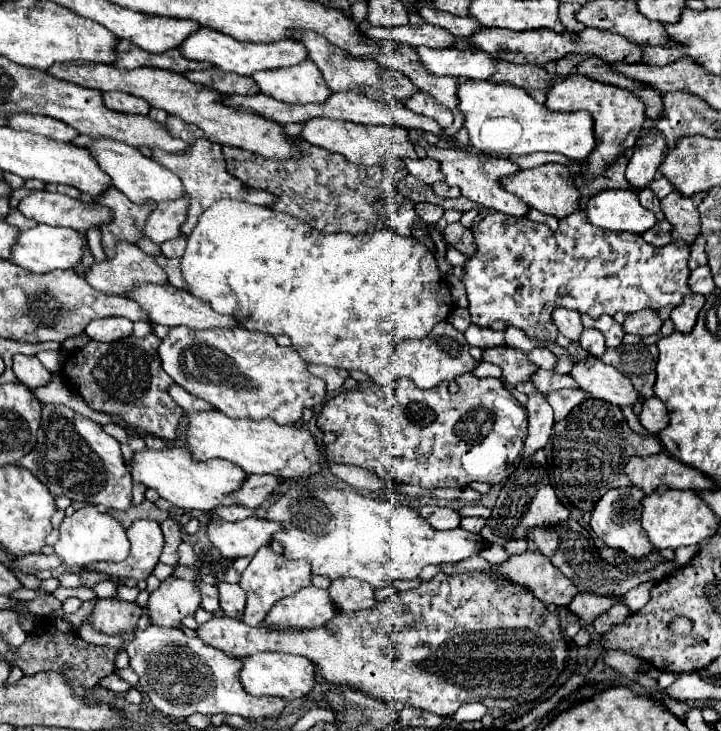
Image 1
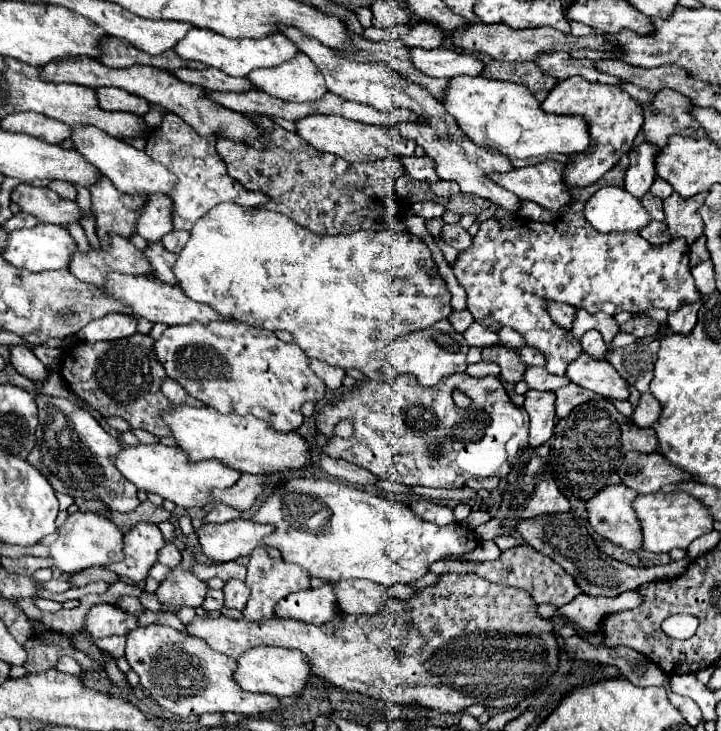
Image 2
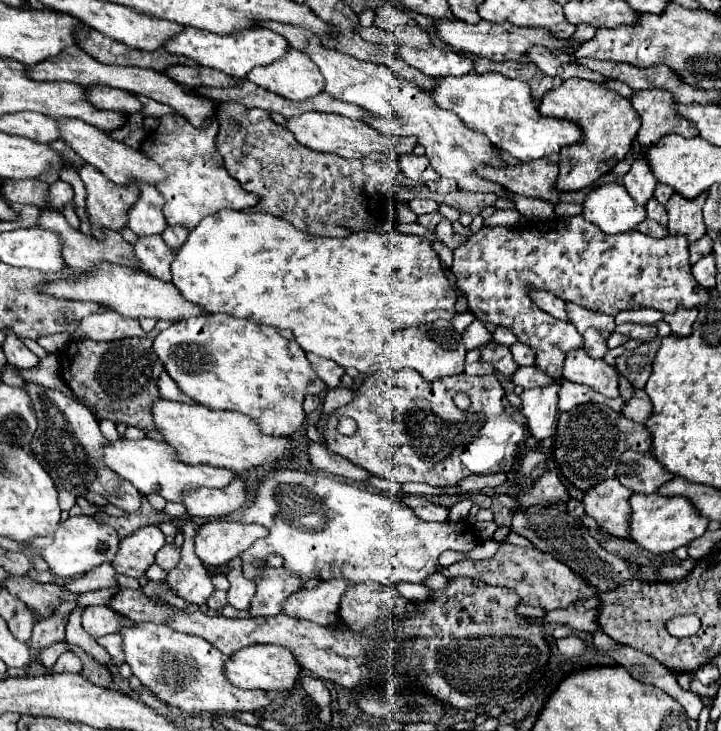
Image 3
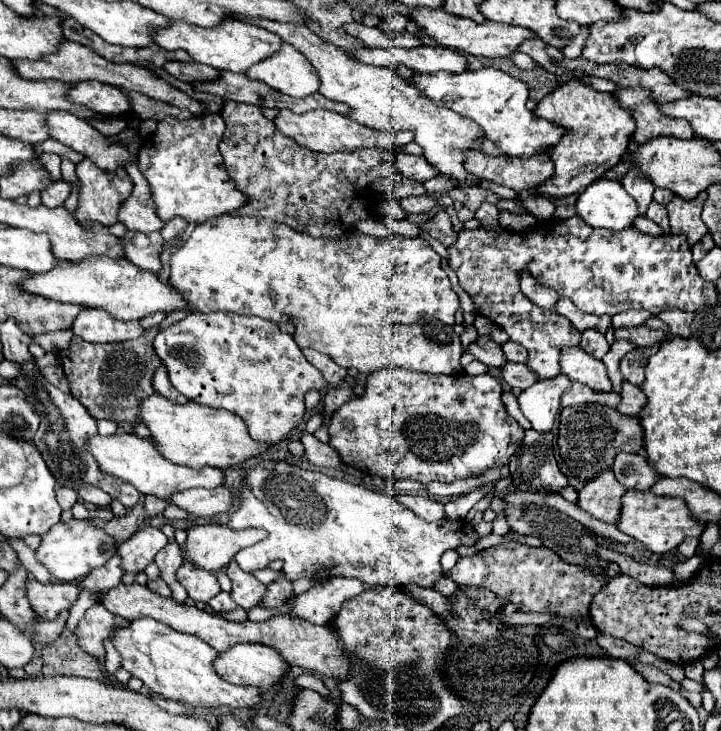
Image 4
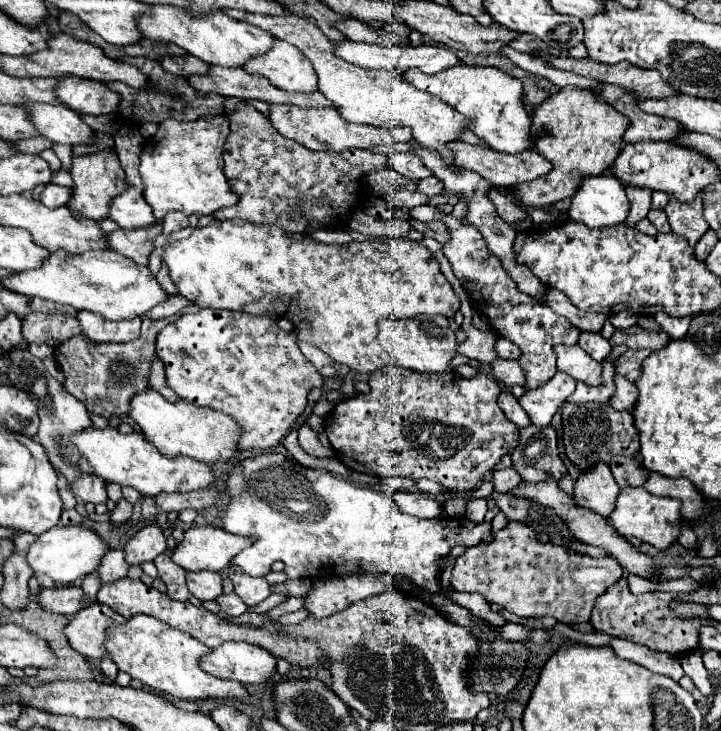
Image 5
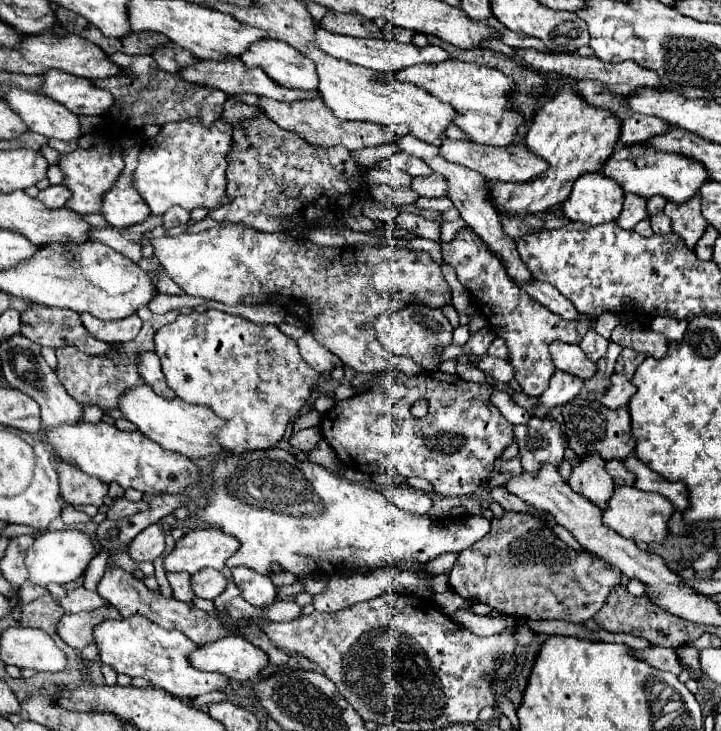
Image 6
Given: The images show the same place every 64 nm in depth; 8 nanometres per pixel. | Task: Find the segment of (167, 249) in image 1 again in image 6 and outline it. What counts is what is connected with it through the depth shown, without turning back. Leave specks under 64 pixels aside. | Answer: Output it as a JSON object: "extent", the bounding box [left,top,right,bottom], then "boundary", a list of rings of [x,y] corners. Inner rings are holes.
{"extent":[164,206,190,228],"boundary":[[[172,206],[164,214],[164,226],[166,228],[178,226],[178,224],[186,224],[188,220],[190,220],[190,212],[186,208],[182,208],[182,206]]]}

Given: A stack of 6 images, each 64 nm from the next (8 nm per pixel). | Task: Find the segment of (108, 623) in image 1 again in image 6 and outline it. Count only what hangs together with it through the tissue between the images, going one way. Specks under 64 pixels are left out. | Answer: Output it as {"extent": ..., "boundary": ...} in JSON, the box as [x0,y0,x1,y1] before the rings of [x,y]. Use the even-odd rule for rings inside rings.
{"extent":[58,606,122,650],"boundary":[[[104,606],[94,612],[80,612],[80,614],[64,614],[58,622],[58,636],[72,648],[80,650],[88,640],[92,640],[92,630],[96,624],[104,620],[120,620],[122,616],[112,608]]]}

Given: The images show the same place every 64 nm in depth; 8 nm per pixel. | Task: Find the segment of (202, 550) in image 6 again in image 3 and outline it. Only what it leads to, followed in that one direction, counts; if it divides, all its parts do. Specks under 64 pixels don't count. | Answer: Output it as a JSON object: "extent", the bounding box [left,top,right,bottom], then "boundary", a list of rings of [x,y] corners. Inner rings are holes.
{"extent":[196,520,268,568],"boundary":[[[214,520],[196,528],[196,556],[208,568],[226,566],[232,558],[236,558],[240,552],[264,536],[268,536],[264,526]]]}

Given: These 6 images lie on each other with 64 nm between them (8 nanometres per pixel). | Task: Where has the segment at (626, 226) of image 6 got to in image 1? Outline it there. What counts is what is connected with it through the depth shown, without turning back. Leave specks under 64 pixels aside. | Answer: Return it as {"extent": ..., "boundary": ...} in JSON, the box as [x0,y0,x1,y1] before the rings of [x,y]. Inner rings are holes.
{"extent":[626,132,668,190],"boundary":[[[646,132],[638,142],[632,152],[632,158],[628,162],[626,178],[632,186],[632,190],[642,190],[646,188],[660,166],[660,160],[668,154],[668,146],[664,144],[664,138],[658,136],[658,132]]]}

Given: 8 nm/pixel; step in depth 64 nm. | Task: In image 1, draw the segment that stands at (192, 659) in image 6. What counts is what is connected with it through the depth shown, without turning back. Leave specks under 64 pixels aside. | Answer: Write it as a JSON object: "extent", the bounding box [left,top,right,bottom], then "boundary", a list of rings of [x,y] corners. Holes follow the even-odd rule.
{"extent":[240,652,316,700],"boundary":[[[258,652],[242,658],[240,682],[244,690],[252,696],[278,696],[286,700],[306,696],[316,684],[316,666],[298,654],[282,654],[282,652]]]}

